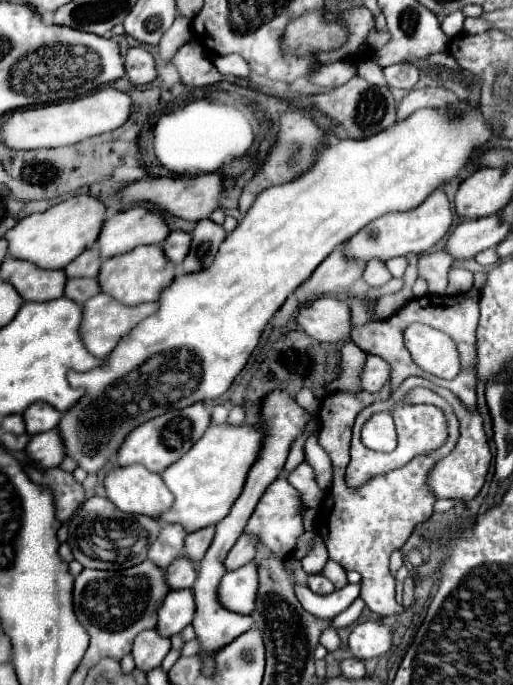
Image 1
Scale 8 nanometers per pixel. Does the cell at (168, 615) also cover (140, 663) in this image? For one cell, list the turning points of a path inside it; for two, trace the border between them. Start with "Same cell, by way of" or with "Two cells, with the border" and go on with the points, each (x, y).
Two cells, with the border (155, 628), (159, 635), (170, 638)

